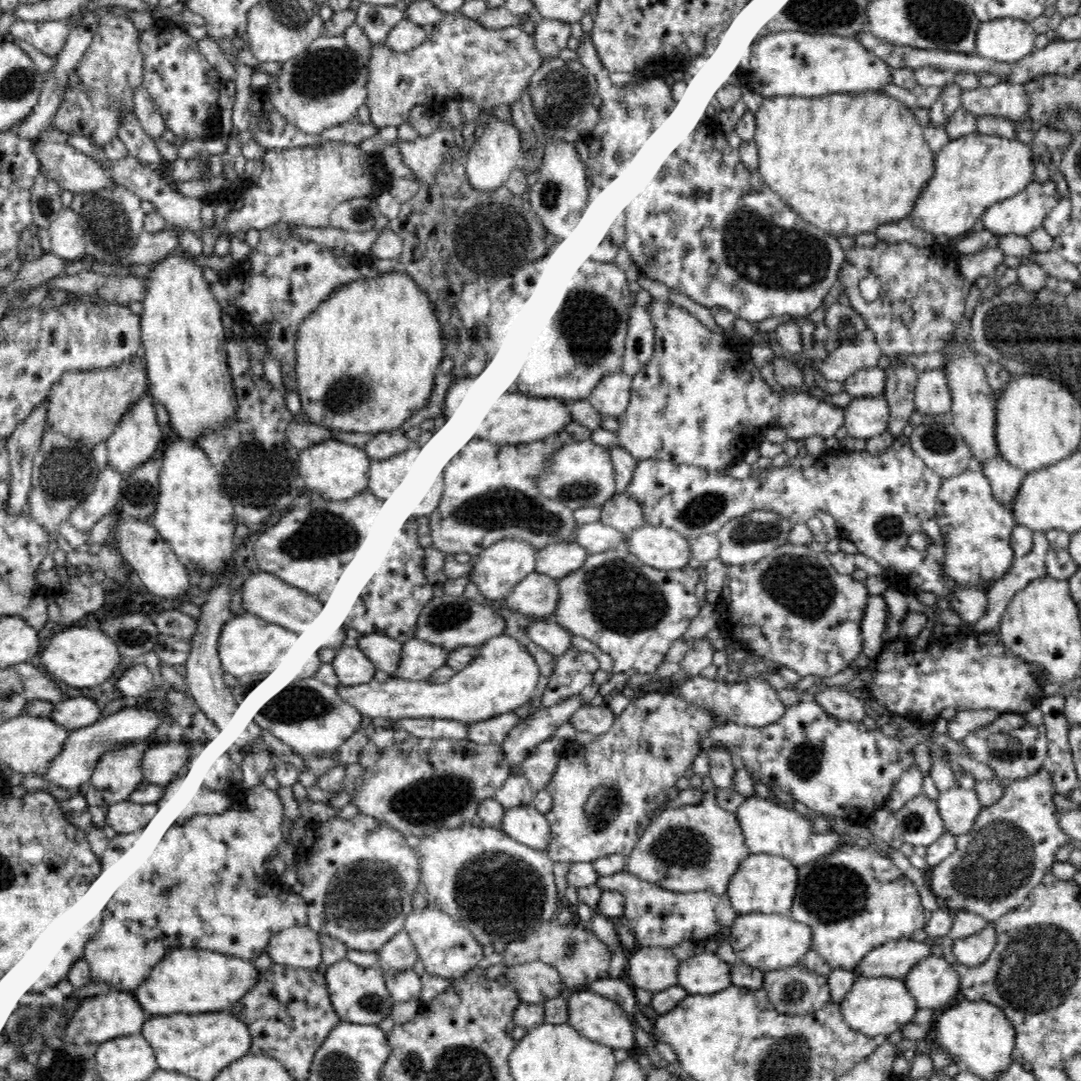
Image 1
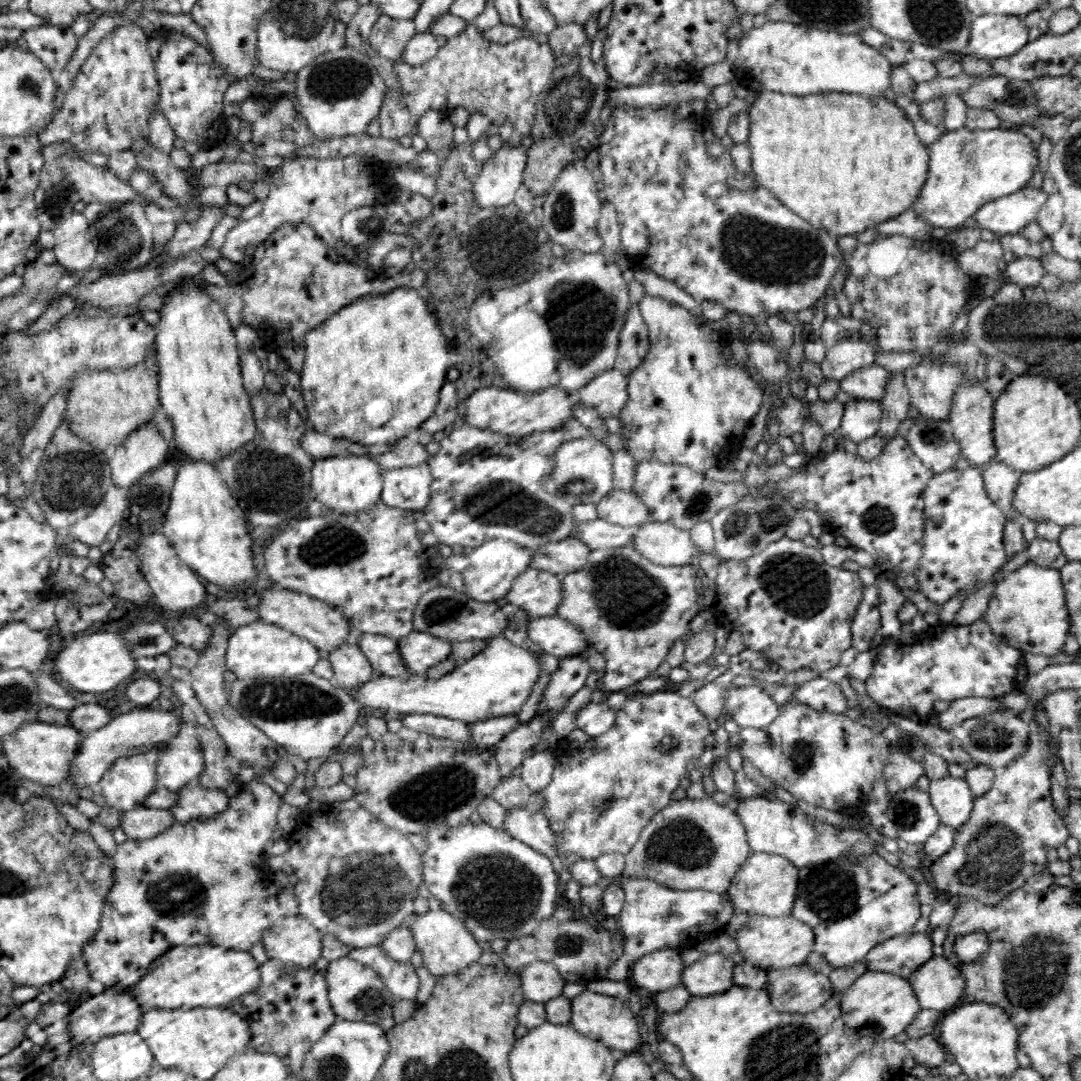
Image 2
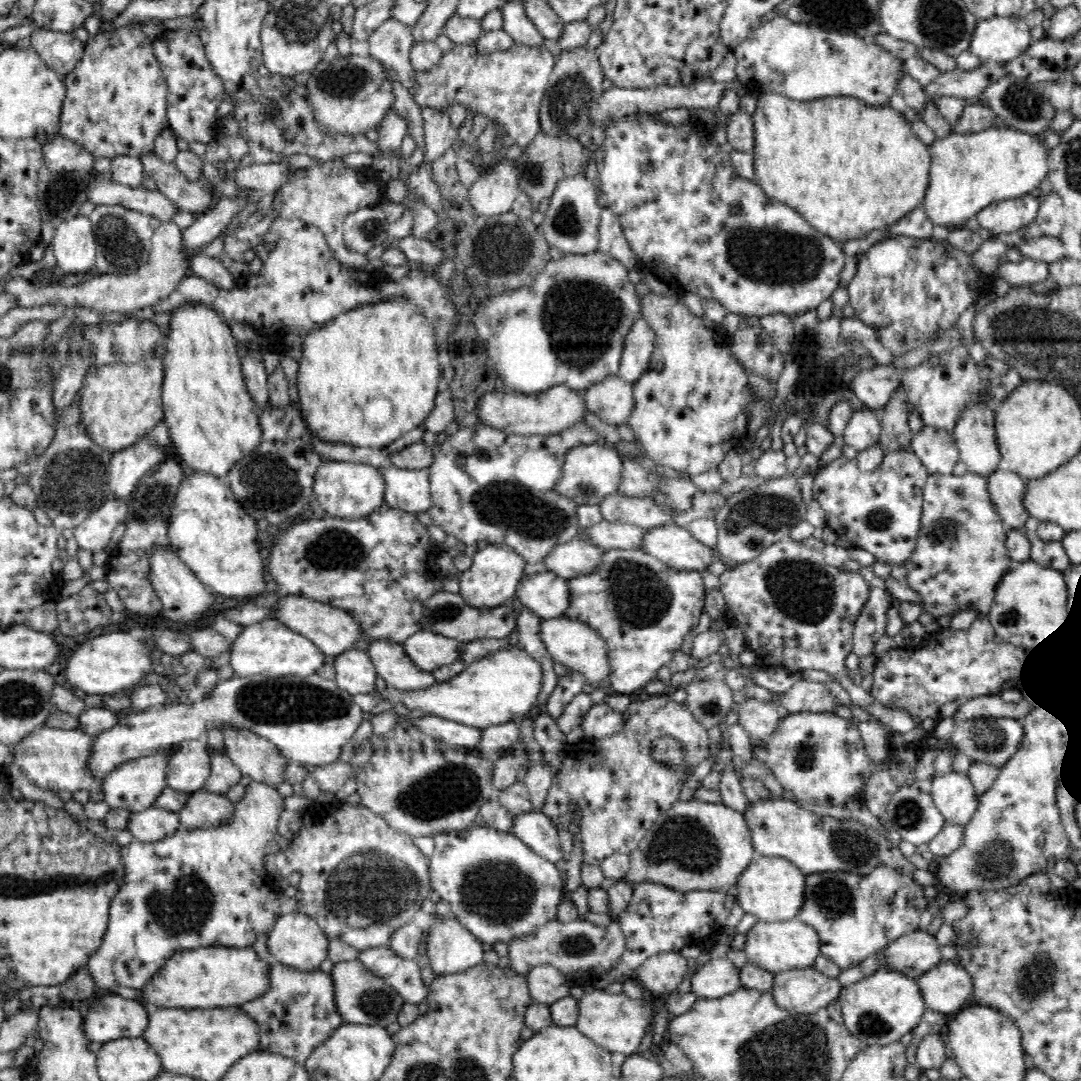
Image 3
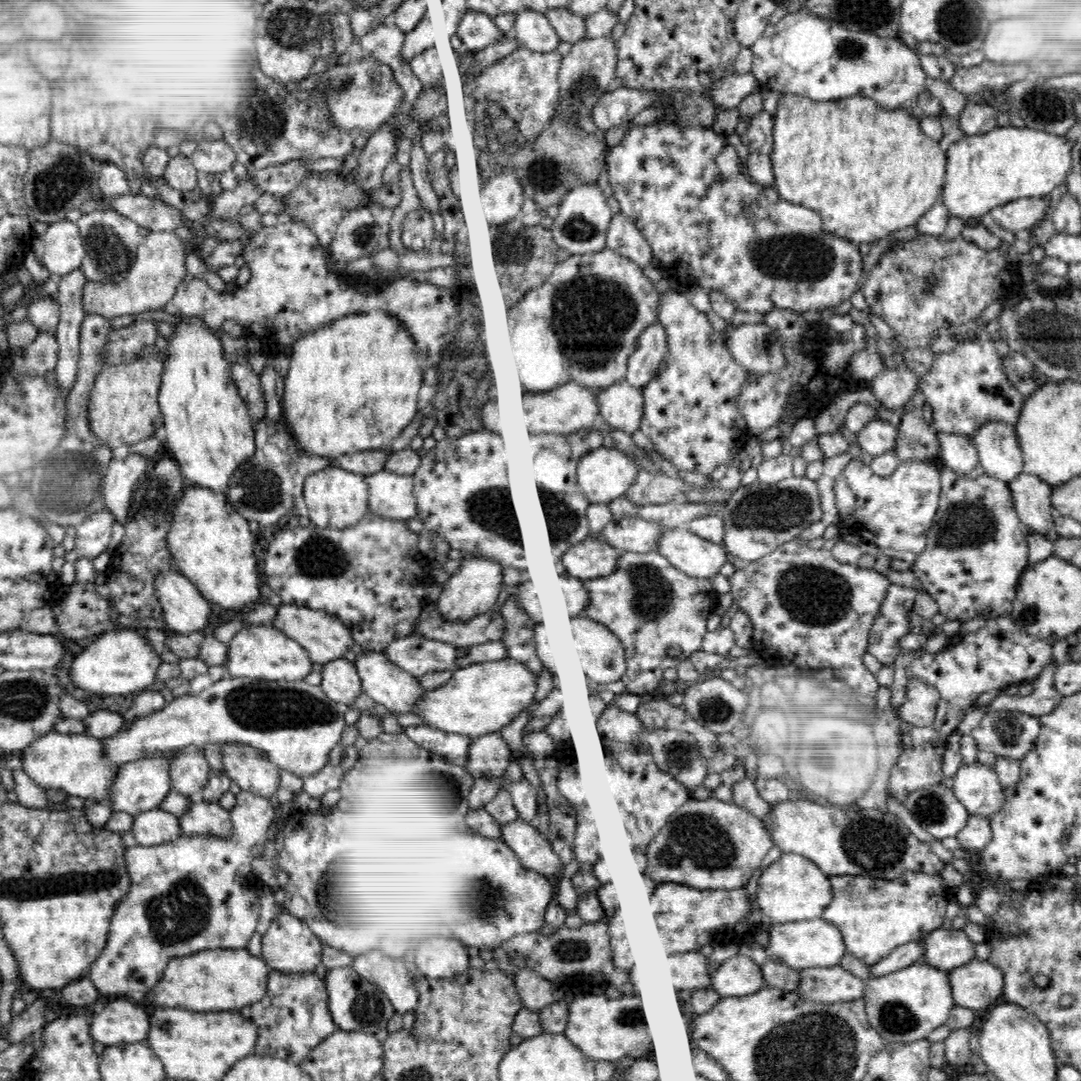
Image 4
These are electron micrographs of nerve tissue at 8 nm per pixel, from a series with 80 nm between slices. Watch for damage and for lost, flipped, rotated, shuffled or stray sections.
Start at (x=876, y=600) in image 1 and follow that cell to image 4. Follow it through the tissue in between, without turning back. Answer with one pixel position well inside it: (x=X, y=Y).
(x=893, y=622)

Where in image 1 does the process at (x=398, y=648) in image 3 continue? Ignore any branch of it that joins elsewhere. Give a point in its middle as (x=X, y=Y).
(x=386, y=653)

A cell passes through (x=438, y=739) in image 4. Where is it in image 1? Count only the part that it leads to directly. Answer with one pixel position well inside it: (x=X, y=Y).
(x=430, y=728)

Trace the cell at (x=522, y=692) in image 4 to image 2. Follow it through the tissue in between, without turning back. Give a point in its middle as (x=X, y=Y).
(x=496, y=682)

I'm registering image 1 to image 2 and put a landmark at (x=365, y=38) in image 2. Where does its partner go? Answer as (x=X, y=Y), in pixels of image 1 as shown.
(x=355, y=30)

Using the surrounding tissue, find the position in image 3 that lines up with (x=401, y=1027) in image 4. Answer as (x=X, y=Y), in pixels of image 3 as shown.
(x=417, y=1023)

